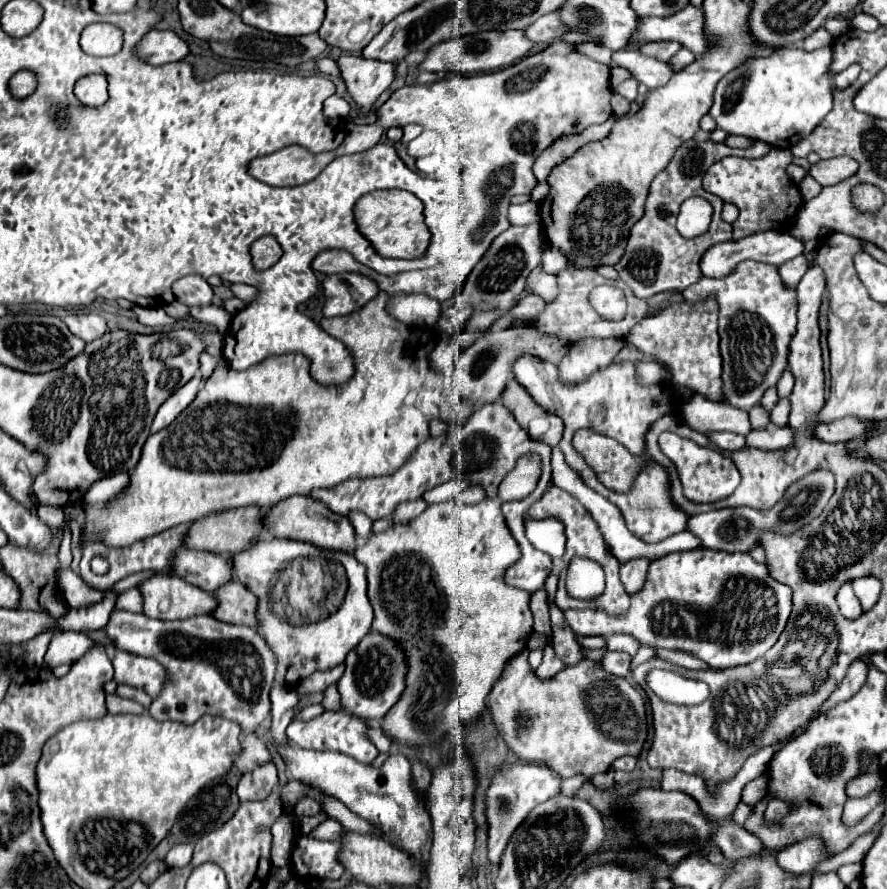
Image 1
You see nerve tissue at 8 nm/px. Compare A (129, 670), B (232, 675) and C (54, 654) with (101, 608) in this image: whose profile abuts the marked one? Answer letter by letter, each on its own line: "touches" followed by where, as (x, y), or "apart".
A: apart
B: touches (108, 618)
C: touches (72, 630)

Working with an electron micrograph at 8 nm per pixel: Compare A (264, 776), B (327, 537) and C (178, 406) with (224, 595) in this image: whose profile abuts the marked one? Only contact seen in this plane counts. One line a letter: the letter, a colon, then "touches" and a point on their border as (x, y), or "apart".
A: apart
B: apart
C: apart

